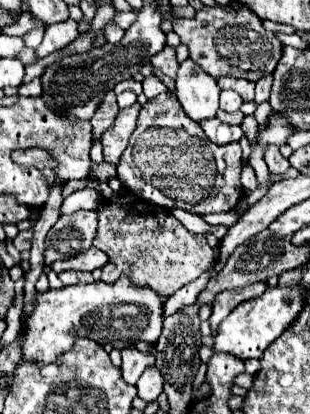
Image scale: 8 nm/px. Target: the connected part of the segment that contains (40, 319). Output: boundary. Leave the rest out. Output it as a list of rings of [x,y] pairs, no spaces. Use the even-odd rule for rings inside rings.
[[[120,278],[114,284],[92,282],[64,286],[60,290],[48,290],[36,294],[34,310],[22,316],[20,350],[22,364],[32,362],[46,366],[56,360],[58,354],[72,348],[76,336],[86,336],[98,344],[112,344],[114,348],[134,346],[138,340],[158,342],[162,332],[162,300],[150,288],[134,288],[130,278]]]

